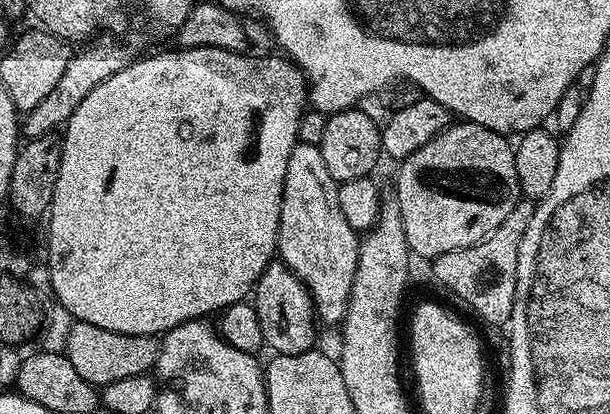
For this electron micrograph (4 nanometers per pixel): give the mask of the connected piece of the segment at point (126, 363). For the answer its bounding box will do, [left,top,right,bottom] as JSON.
[63,321,162,388]

